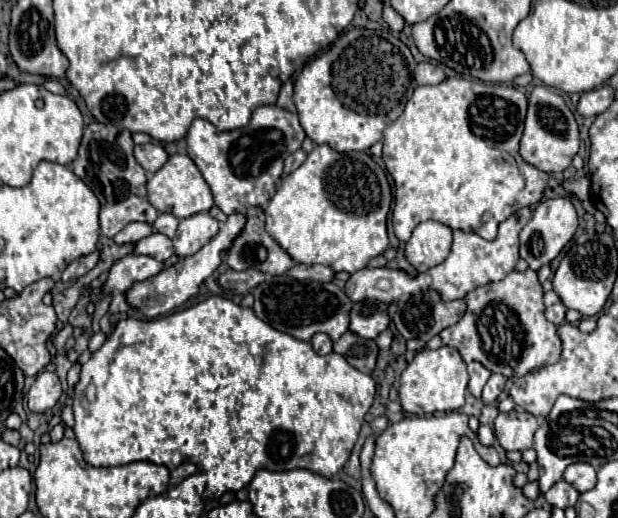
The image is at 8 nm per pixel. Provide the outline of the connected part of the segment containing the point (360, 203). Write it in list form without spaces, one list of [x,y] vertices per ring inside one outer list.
[[[317,145],[305,159],[305,163],[289,173],[277,185],[277,193],[271,197],[265,209],[265,225],[269,235],[293,257],[295,263],[327,265],[335,271],[357,273],[367,263],[383,255],[389,249],[387,237],[387,213],[391,209],[391,185],[385,171],[373,161],[371,153],[337,153],[329,145]]]

